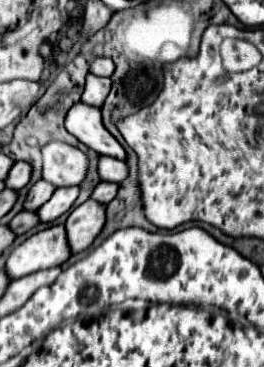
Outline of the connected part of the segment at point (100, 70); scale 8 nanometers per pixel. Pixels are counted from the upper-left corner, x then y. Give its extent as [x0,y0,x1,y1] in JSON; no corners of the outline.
[89,59,113,77]

